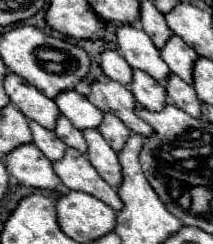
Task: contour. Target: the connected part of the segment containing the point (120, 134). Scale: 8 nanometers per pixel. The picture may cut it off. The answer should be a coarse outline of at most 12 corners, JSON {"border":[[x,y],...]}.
{"border":[[104,114],[98,132],[116,152],[132,132],[114,114]]}

